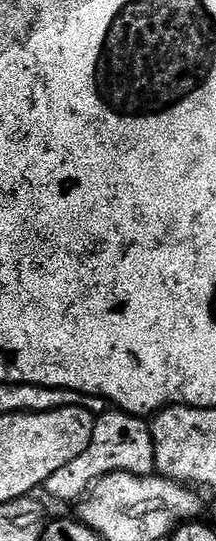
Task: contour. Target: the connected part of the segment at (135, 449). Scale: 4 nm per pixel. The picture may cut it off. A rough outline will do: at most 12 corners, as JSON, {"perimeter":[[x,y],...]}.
{"perimeter":[[117,408],[45,489],[77,503],[109,474],[155,473],[150,422]]}

